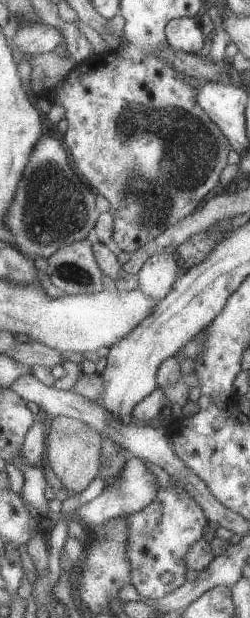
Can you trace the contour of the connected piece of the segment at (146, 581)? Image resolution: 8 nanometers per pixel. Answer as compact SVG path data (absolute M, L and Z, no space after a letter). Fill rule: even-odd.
M173 481L173 487L161 488L151 505L126 517L126 522L129 522L128 556L133 566L132 583L137 592L158 601L183 587L187 583L188 570L185 554L205 535L205 525L209 522L201 504ZM163 573L173 576L171 583L163 583Z

